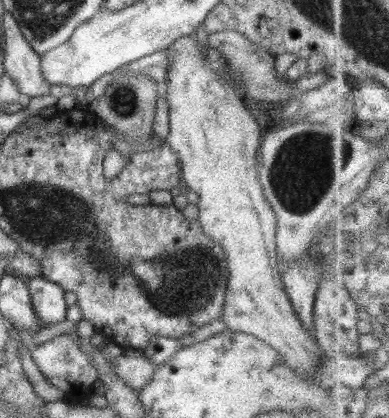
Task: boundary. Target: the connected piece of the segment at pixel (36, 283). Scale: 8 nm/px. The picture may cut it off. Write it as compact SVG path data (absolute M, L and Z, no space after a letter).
M40 275L30 278L28 287L40 329L66 319L69 305L64 297L65 289L62 289L58 283Z

